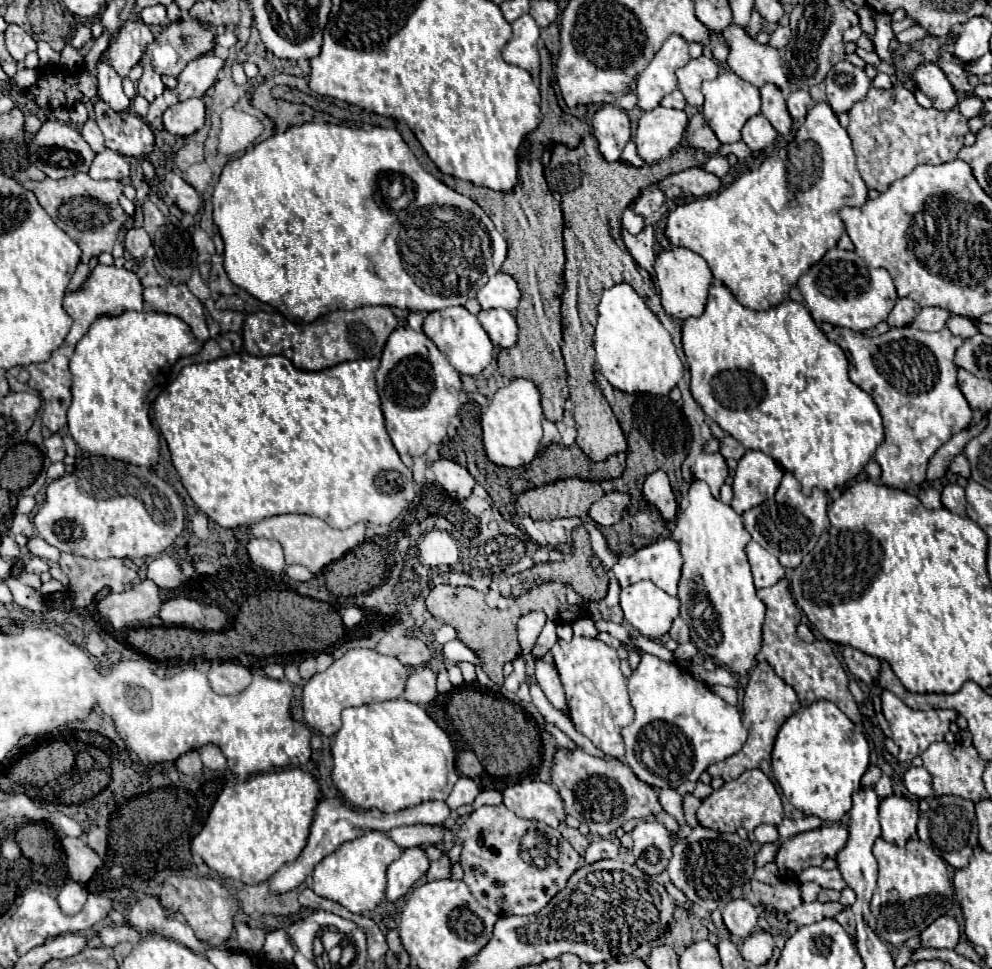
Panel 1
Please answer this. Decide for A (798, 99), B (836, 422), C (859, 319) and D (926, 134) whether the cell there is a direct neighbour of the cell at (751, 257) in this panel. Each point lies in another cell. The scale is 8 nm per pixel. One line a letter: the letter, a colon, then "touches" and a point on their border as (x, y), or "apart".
A: touches (806, 113)
B: touches (741, 303)
C: touches (814, 263)
D: touches (855, 159)

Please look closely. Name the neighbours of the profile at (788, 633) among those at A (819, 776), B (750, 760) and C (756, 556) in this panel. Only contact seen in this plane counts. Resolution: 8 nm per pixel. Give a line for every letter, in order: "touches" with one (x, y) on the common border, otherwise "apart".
A: touches (837, 707)
B: touches (782, 679)
C: touches (773, 584)

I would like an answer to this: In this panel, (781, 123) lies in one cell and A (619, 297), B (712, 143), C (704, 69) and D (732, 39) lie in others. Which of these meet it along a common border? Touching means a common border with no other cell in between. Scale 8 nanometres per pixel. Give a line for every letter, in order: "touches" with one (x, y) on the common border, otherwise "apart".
A: apart
B: apart
C: apart
D: touches (774, 84)

